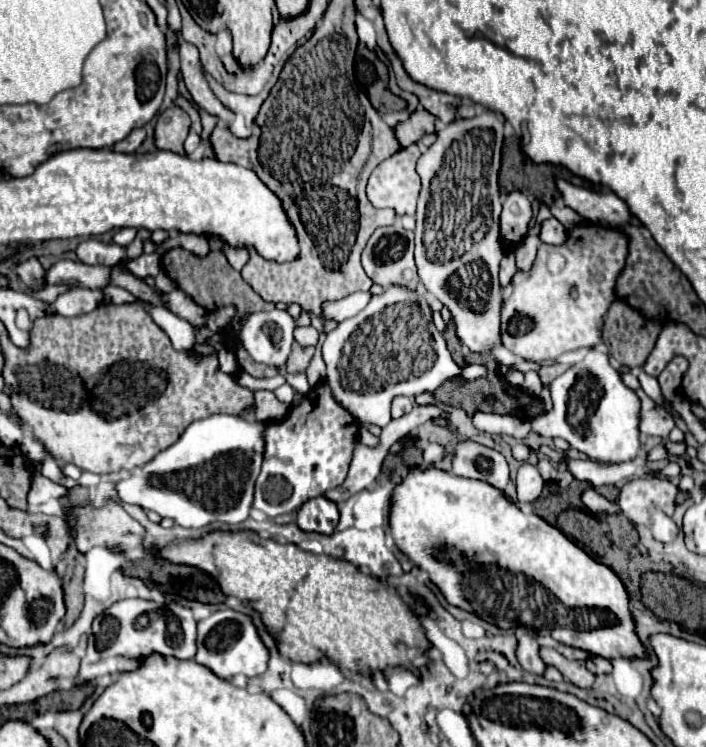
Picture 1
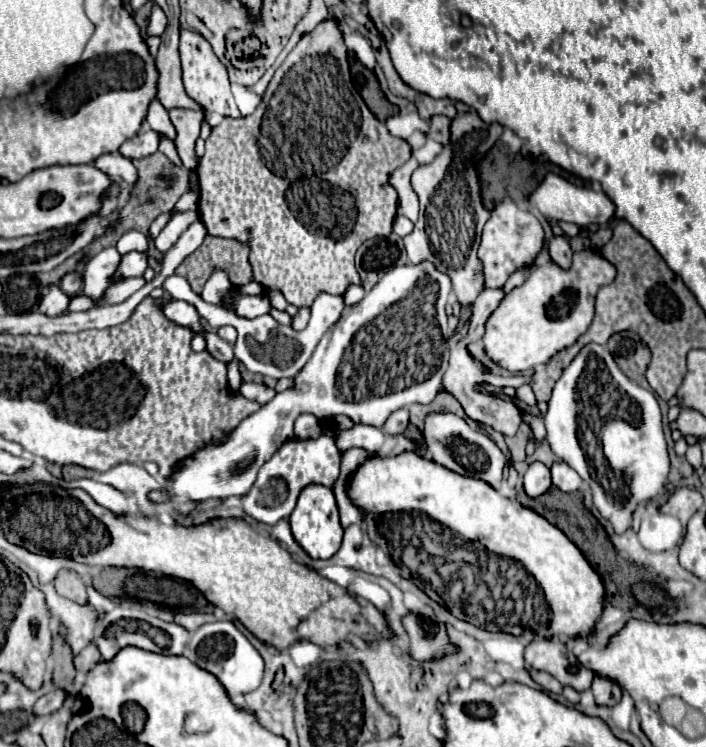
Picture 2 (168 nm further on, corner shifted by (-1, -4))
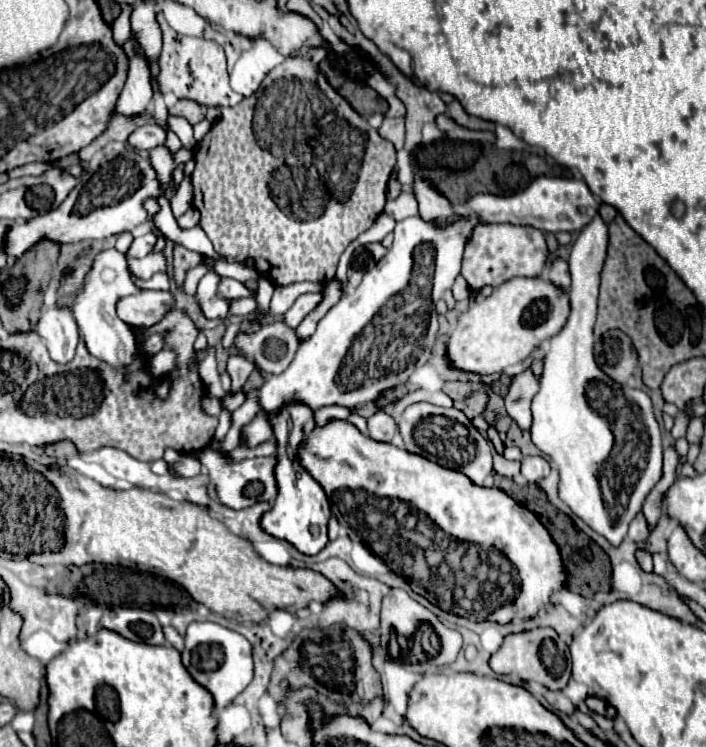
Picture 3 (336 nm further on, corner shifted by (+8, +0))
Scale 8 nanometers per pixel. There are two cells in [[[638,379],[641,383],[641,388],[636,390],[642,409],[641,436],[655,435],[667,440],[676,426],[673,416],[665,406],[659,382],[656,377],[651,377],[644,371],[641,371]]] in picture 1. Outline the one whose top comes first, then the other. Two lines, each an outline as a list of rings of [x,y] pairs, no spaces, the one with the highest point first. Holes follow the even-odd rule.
[[[641,371],[638,379],[641,383],[642,390],[644,390],[645,394],[647,394],[651,400],[655,401],[657,404],[665,405],[663,395],[661,395],[661,388],[656,377],[651,377],[650,374]]]
[[[638,388],[636,393],[640,398],[642,409],[641,436],[655,435],[667,440],[668,435],[676,427],[673,416],[668,412],[665,405],[657,404],[651,400],[642,388]]]

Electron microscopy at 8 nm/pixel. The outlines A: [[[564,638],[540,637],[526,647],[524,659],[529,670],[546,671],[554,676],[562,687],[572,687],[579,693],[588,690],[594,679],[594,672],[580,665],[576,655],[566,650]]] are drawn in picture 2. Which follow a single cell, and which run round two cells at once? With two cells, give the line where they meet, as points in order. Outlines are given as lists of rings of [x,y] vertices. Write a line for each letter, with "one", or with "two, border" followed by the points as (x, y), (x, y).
A: one

